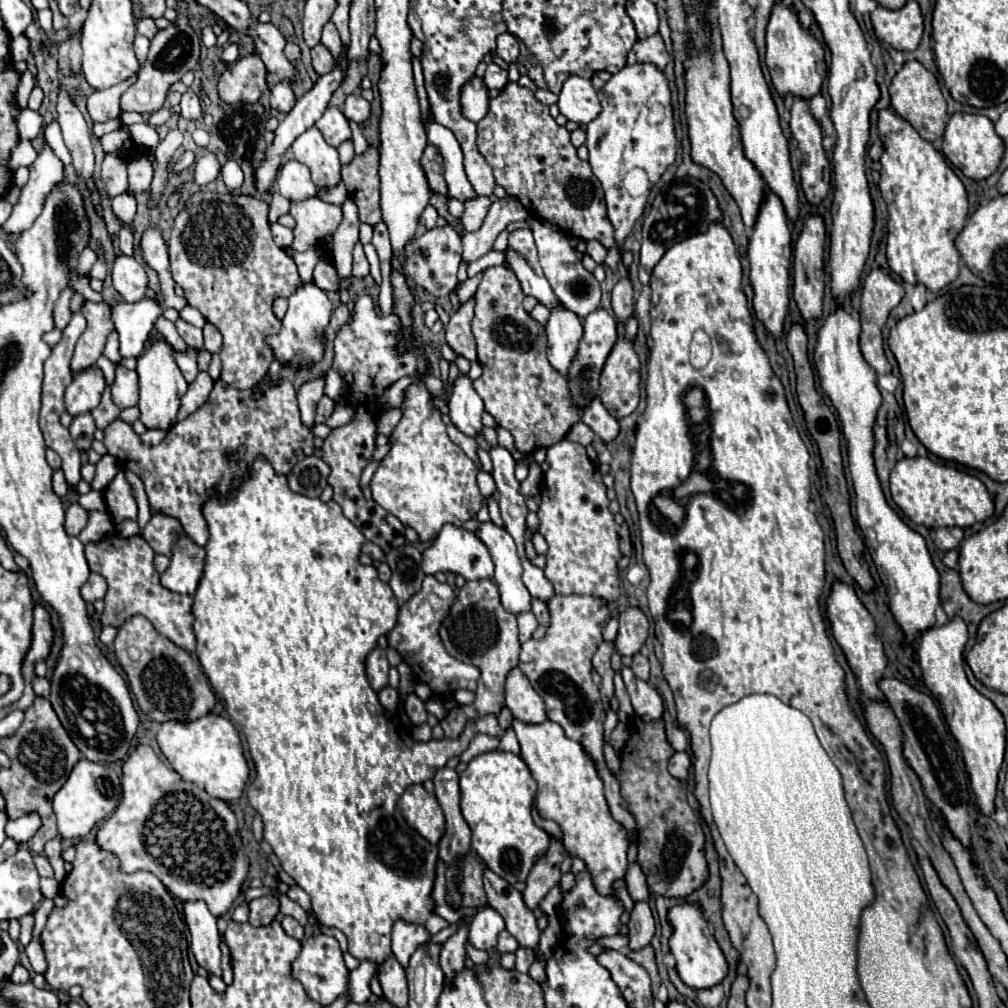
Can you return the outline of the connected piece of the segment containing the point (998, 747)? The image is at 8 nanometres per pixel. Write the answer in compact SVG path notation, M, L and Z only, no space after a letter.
M954 617L944 627L932 627L922 633L920 647L918 647L918 659L920 669L926 687L932 691L934 699L938 699L940 709L948 711L948 727L958 741L962 749L962 757L966 763L966 771L970 773L970 785L976 795L976 809L990 817L994 813L994 797L996 797L996 783L998 783L998 771L1002 767L1004 759L1004 747L1006 747L1006 725L1002 713L994 707L994 703L980 695L966 679L964 667L962 667L962 651L968 641L966 625L960 617Z

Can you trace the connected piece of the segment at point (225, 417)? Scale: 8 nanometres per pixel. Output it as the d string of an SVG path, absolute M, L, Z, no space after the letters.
M288 375L282 377L280 385L264 391L260 399L252 399L250 391L238 391L216 381L210 399L184 421L176 423L158 445L144 445L140 435L120 419L104 429L106 449L124 469L142 479L150 507L176 517L198 545L206 545L208 541L208 525L202 509L212 495L230 499L238 485L248 479L250 467L258 457L264 457L278 475L286 475L294 463L312 455L312 439L312 431L300 419L296 389Z

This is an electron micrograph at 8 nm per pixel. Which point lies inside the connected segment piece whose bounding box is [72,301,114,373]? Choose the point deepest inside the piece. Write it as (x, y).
(89, 347)

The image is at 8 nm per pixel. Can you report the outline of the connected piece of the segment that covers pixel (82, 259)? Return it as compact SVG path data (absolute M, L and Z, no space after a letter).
M90 247L82 249L82 253L78 255L78 271L80 273L88 273L92 269L94 261L96 261L96 253Z

